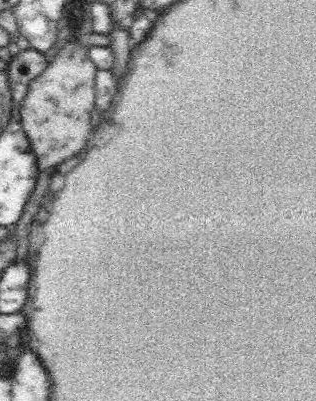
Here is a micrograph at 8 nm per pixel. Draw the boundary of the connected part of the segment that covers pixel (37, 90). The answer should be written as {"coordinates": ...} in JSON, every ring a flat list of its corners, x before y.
{"coordinates":[[83,40,65,43,52,54,48,66,30,83,20,116,39,171,55,170,67,157,81,152,91,137,90,115,96,105,94,81,98,67,89,57,89,50]]}

